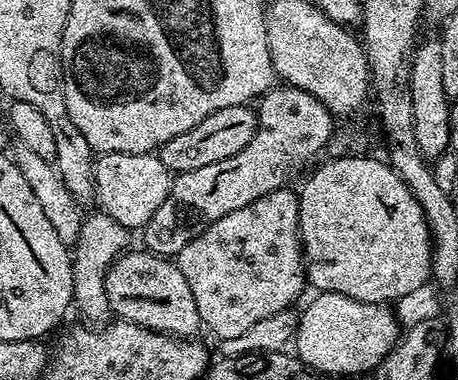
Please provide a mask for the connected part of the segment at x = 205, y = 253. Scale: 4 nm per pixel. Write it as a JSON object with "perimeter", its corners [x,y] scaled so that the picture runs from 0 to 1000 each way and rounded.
{"perimeter":[[[627,489],[607,495],[561,521],[561,532],[544,532],[544,542],[526,542],[526,553],[509,553],[509,563],[491,563],[491,574],[474,574],[465,595],[430,616],[430,626],[391,663],[386,692],[395,721],[404,721],[404,742],[413,742],[413,763],[421,763],[434,850],[478,895],[520,889],[574,837],[633,813],[666,761],[666,676],[653,624],[653,521],[631,497]]]}

